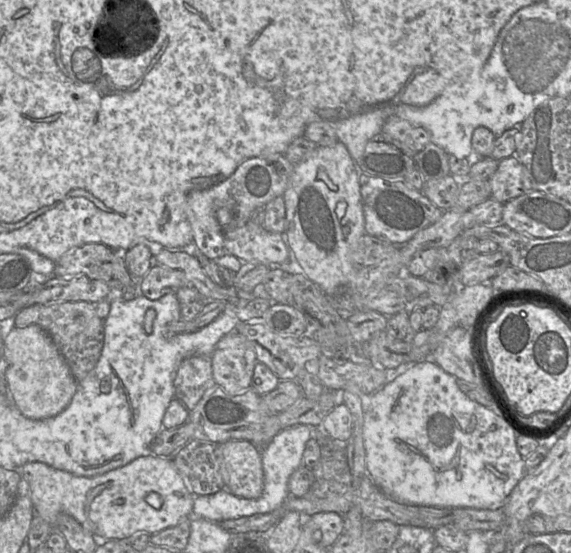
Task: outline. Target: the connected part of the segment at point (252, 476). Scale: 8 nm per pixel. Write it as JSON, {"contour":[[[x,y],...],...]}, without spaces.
{"contour":[[[246,440],[227,441],[219,446],[225,489],[241,498],[259,498],[264,486],[261,449]]]}

